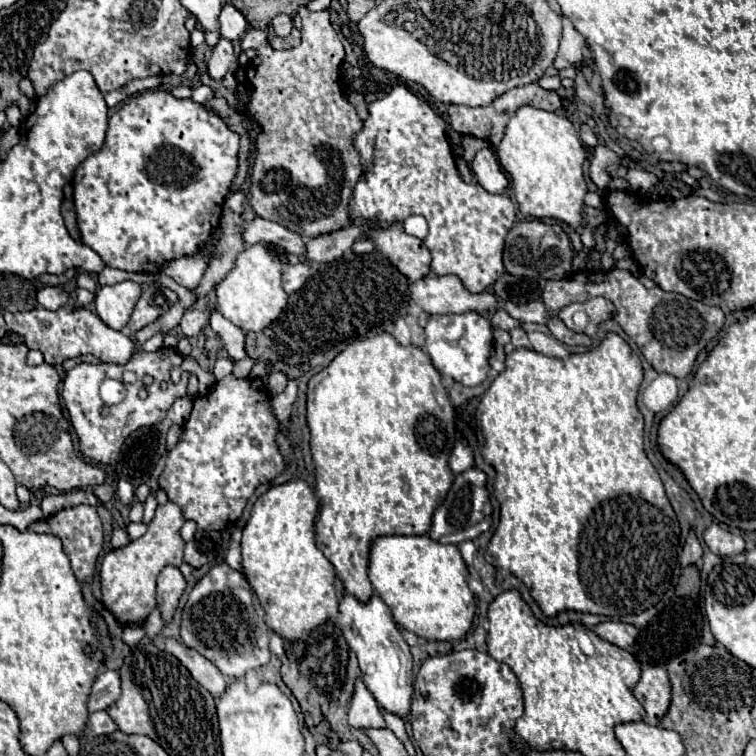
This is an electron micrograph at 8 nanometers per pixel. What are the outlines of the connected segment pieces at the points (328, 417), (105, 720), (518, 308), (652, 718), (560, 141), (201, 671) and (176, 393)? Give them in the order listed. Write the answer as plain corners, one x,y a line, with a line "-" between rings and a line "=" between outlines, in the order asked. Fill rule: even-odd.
377,333
377,337
367,337
365,341
355,341
347,345
325,369
313,375
307,383
307,427
311,433
311,455
315,463
315,495
319,499
319,517
315,521
315,541
319,551
335,567
337,577
343,581
345,591
355,595
359,601
367,601
373,595
371,581
367,577
369,547
377,535
423,535
431,529
431,517
435,507
439,507
453,483
453,473
447,467
449,453
455,445
455,421
453,407
449,403
447,389
441,385
441,373
433,367
431,357
413,345
399,345
391,333
=
97,711
89,715
89,723
85,727
85,735
87,737
97,737
97,735
107,735
117,731
117,725
113,723
113,719
107,715
107,711
=
507,301
505,311
521,323
545,323
547,321
547,313
545,313
545,307
541,301
529,301
525,305
515,305
515,303
=
642,665
641,679
633,689
635,699
643,705
647,725
657,725
671,701
671,683
663,665
=
521,107
509,119
501,143
495,147
497,159
511,179
519,211
529,217
551,217
577,227
581,205
587,193
583,179
585,147
577,129
567,117
535,107
=
165,639
165,649
189,669
191,677
201,687
205,687
215,697
215,701
217,701
217,697
221,697
221,693
225,693
227,681
209,659
205,659
195,649
189,649
181,641
175,641
175,639
=
161,347
155,353
145,353
145,351
137,351
133,353
133,357
125,363
125,365
115,365
115,363
79,363
77,367
73,367
71,371
67,371
65,379
63,379
63,391
61,397
65,401
65,407
69,411
71,417
71,425
79,437
79,451
89,457
93,463
97,465
113,465
117,461
117,455
121,451
123,441
139,427
149,427
155,423
161,423
165,419
167,409
175,403
175,399
185,397
187,395
187,381
191,377
189,371
185,371
181,375
179,385
175,385
169,377
169,369
173,365
181,365
183,357
181,353
177,353
177,349
171,347
-
125,371
135,373
135,383
127,385
127,397
119,403
119,405
105,405
101,395
99,395
99,387
105,379
121,379
121,375
-
151,375
153,383
147,387
143,383
143,377
-
139,389
147,389
149,397
143,401
137,397

